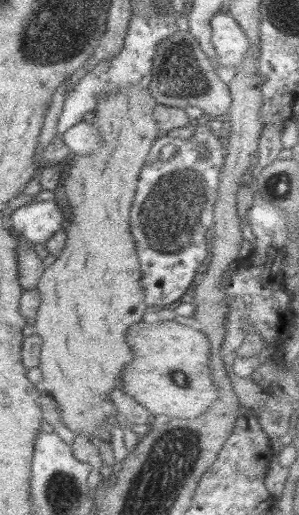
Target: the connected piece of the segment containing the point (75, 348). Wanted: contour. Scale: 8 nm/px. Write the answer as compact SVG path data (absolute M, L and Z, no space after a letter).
M125 87L119 93L103 95L95 103L95 113L89 120L100 132L102 142L91 155L75 155L66 164L63 175L63 189L69 209L71 221L65 229L67 243L57 254L54 264L51 264L39 279L36 289L39 290L41 305L36 315L34 333L42 339L39 367L42 378L36 384L37 389L45 389L61 409L61 420L75 435L94 437L95 443L103 441L99 433L110 433L108 425L112 422L121 423L117 406L113 404L109 393L121 387L123 371L131 365L133 351L125 341L125 331L143 321L145 312L153 309L145 303L145 294L139 281L143 273L139 267L137 246L130 230L130 211L135 190L137 189L140 169L148 157L153 142L161 135L154 121L156 101L151 97L148 88Z

